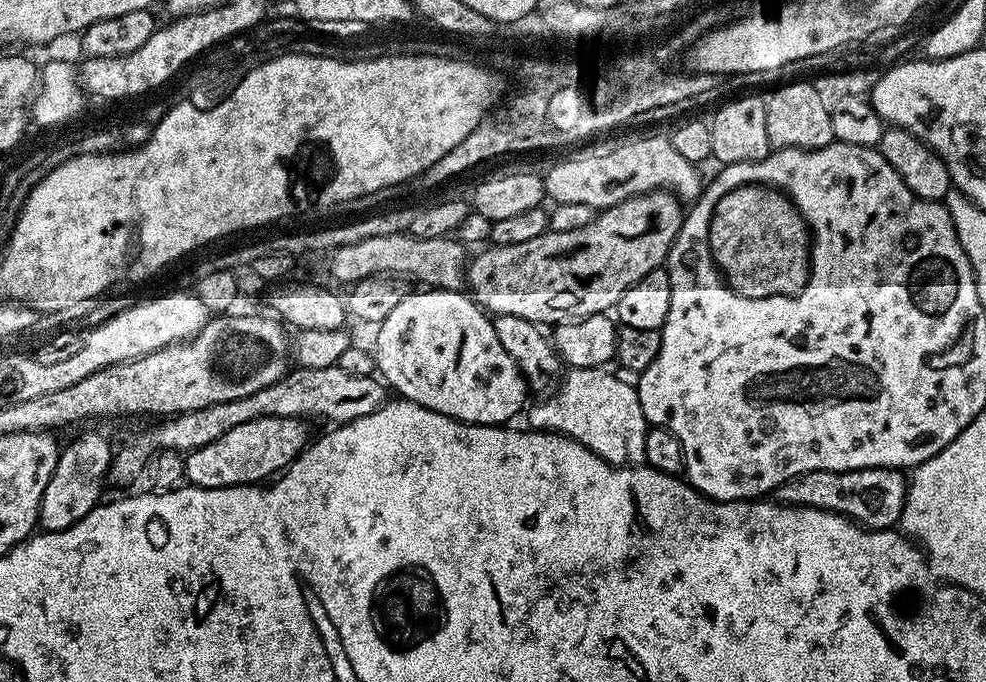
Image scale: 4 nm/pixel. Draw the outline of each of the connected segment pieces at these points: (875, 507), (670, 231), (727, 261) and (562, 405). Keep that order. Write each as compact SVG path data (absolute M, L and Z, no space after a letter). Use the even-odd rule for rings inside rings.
M855 468L845 472L814 470L785 484L779 484L774 496L781 504L792 504L795 508L817 508L836 512L855 520L862 528L892 530L899 525L900 515L906 502L909 477L898 468Z
M657 190L655 192L647 192L641 196L631 196L622 202L618 202L614 206L597 211L595 215L593 215L592 221L578 230L570 230L569 232L553 232L549 230L538 238L530 238L530 242L518 242L518 246L485 247L483 250L480 250L485 250L485 252L478 253L476 257L473 255L471 259L467 261L466 284L469 289L472 287L472 289L470 289L472 299L475 300L485 312L495 314L496 316L526 318L531 324L555 326L557 324L567 324L569 320L581 320L587 316L598 314L599 312L607 313L609 310L615 309L618 298L622 298L622 294L626 294L626 290L630 286L634 286L634 282L646 278L646 274L650 274L650 270L661 267L661 265L667 261L668 251L672 249L672 243L680 229L681 219L681 201L667 190Z
M744 185L735 188L719 200L718 206L715 208L715 214L712 216L710 224L710 238L708 245L712 250L713 264L720 269L721 275L725 279L725 283L729 288L732 288L740 297L746 298L770 298L770 297L788 297L796 296L808 284L808 279L811 276L811 235L808 225L804 221L804 217L797 211L784 193L777 189L771 189L763 185Z
M571 368L563 373L559 384L546 400L527 409L527 424L535 431L556 432L586 446L608 464L635 467L645 458L645 434L649 425L642 414L641 399L633 383L618 378L609 369Z

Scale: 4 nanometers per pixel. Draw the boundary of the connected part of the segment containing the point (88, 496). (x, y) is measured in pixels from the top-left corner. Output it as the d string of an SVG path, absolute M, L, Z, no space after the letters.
M84 432L76 436L67 445L61 447L60 457L54 466L54 474L50 474L50 482L46 482L46 494L42 494L40 503L39 527L45 532L61 532L74 522L86 518L90 510L101 503L100 479L109 475L114 455L114 444L96 432Z

